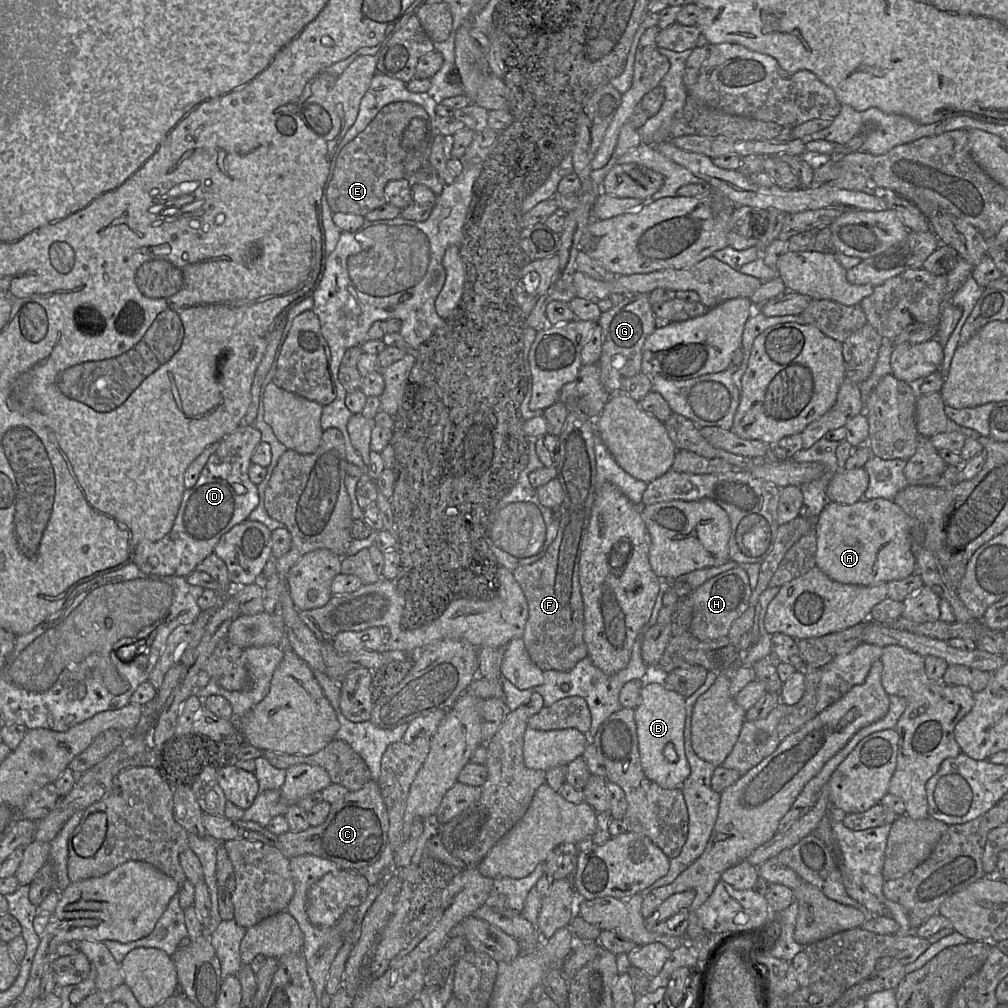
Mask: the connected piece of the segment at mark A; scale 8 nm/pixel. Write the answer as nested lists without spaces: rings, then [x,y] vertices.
[[[864,499],[854,504],[828,503],[816,523],[816,567],[832,580],[874,586],[902,580],[916,572],[912,551],[914,520],[893,501]]]

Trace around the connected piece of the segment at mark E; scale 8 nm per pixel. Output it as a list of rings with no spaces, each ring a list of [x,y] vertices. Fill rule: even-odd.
[[[399,101],[399,102],[393,102],[393,103],[387,104],[384,107],[382,107],[381,110],[372,119],[372,121],[367,125],[367,127],[362,132],[360,132],[354,139],[352,139],[349,143],[347,143],[339,152],[339,155],[336,159],[334,173],[333,173],[331,182],[328,185],[328,189],[326,191],[326,199],[331,210],[334,213],[351,213],[351,214],[359,214],[359,215],[365,216],[368,212],[384,205],[386,203],[386,196],[384,193],[384,188],[386,184],[389,181],[405,178],[406,161],[409,161],[409,159],[413,159],[413,158],[421,158],[423,152],[425,151],[425,148],[428,148],[429,151],[431,151],[428,161],[436,169],[439,177],[444,181],[445,184],[447,185],[451,184],[455,180],[456,176],[449,170],[446,163],[446,159],[444,157],[443,146],[442,146],[444,135],[438,134],[437,136],[435,136],[435,138],[433,138],[433,140],[431,140],[431,133],[432,131],[431,131],[431,122],[429,120],[429,115],[424,110],[424,108],[419,104],[414,102],[408,102],[408,101]]]

